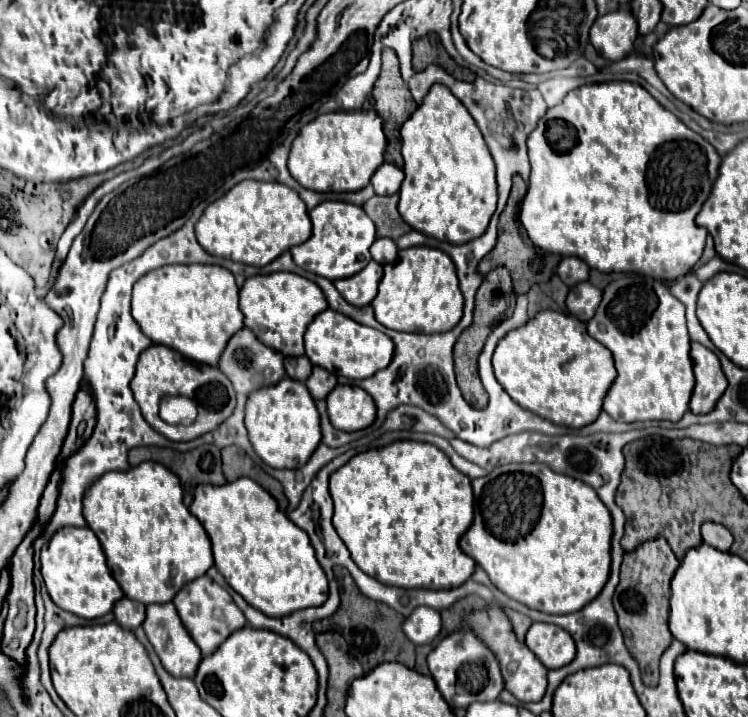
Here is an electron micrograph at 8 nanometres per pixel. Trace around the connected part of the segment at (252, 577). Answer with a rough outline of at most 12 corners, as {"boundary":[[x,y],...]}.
{"boundary":[[254,480],[198,486],[226,582],[266,616],[328,600],[308,534]]}

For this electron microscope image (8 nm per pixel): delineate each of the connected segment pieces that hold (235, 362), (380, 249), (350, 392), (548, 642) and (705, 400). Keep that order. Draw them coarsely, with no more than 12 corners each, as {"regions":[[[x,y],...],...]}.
{"regions":[[[250,328],[230,338],[218,368],[238,394],[286,376],[284,356]],[[378,238],[370,254],[380,264],[392,264],[398,256],[394,240]],[[336,386],[328,398],[334,428],[354,432],[376,420],[360,386]],[[534,622],[526,646],[548,670],[576,656],[572,636]],[[692,342],[696,388],[694,414],[708,414],[724,394],[728,380],[718,356]]]}

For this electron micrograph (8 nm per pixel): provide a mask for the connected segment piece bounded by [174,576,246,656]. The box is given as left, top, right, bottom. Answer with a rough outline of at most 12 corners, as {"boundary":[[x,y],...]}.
{"boundary":[[208,576],[186,584],[174,606],[212,654],[246,626],[232,596]]}

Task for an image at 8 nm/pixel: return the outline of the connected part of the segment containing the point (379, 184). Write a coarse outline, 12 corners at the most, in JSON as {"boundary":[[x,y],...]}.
{"boundary":[[384,162],[372,176],[378,196],[400,190],[404,172]]}

